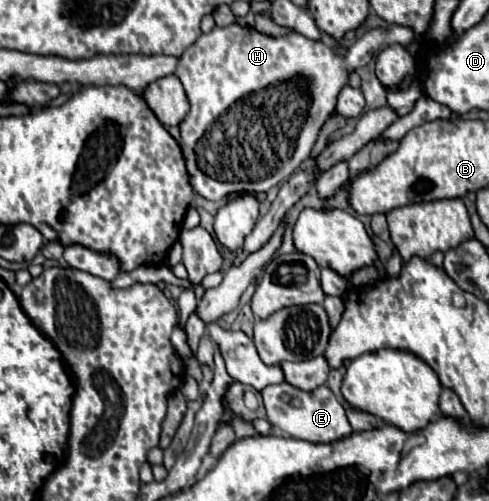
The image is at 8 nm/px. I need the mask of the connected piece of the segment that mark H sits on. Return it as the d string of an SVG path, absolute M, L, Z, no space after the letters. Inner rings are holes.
M239 23L223 29L213 27L211 33L201 35L197 43L179 57L175 71L191 103L179 127L183 139L181 149L193 189L205 199L221 201L233 193L267 193L283 179L289 179L289 175L309 159L323 123L335 111L339 91L349 83L349 75L369 63L373 53L383 47L391 43L409 47L415 41L411 27L389 25L387 29L369 29L347 49L347 55L341 57L323 41L311 41L301 33L269 37ZM291 77L307 79L311 107L291 159L279 163L279 81Z

